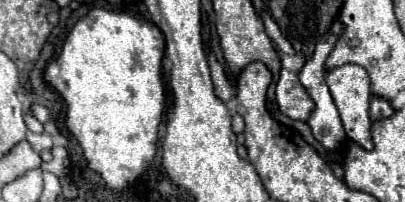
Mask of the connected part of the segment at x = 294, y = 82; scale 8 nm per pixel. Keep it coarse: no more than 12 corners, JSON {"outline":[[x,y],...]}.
{"outline":[[284,68],[276,86],[280,112],[306,122],[314,102]]}

